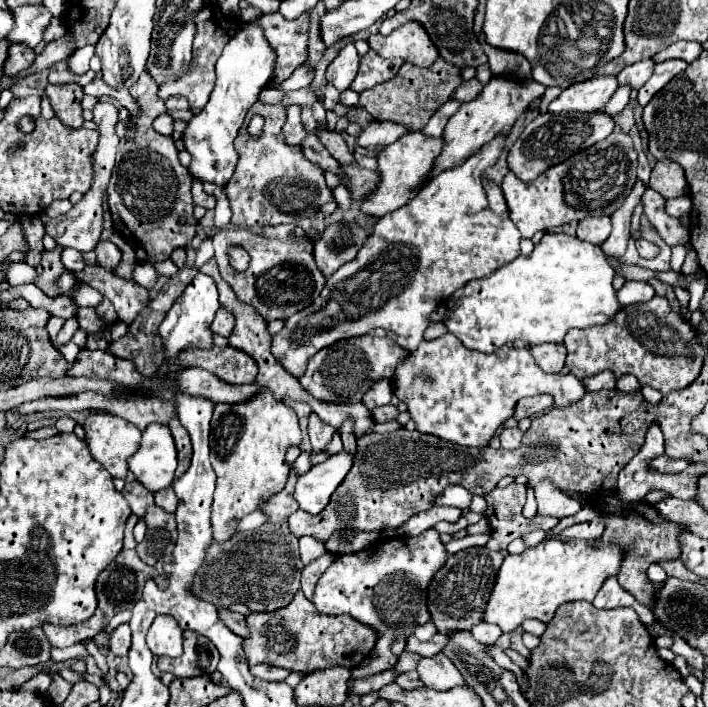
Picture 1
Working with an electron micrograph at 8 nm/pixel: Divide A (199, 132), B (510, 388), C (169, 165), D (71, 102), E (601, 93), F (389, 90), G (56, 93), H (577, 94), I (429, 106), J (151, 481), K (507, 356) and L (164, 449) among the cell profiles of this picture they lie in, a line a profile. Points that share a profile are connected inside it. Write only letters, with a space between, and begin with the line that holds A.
A
B K
C
D G
E H
F I
J L

